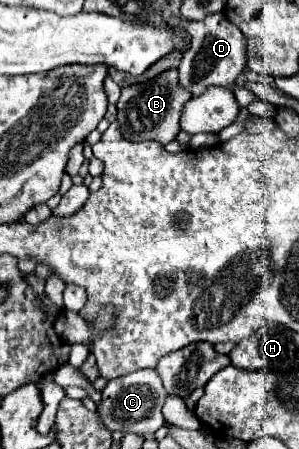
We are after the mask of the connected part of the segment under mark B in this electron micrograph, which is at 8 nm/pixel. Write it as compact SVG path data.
M168 70L150 82L122 88L122 96L116 104L122 136L126 136L128 140L134 140L134 142L156 140L162 146L166 146L180 132L178 120L180 120L182 108L188 100L190 100L190 92L186 92L178 84L178 70Z

